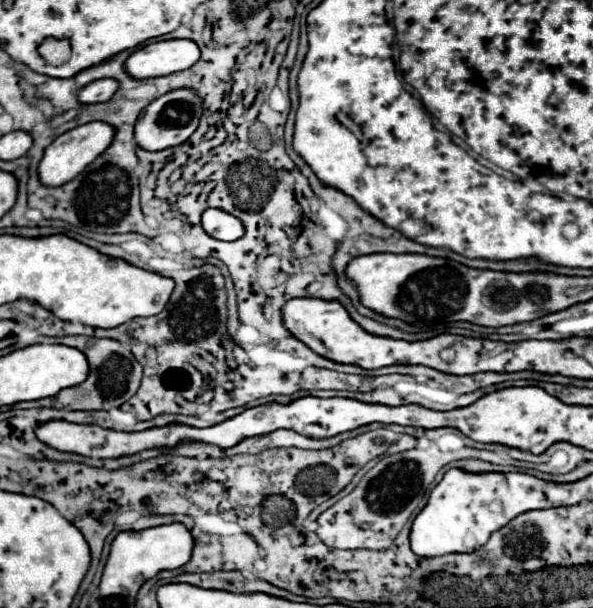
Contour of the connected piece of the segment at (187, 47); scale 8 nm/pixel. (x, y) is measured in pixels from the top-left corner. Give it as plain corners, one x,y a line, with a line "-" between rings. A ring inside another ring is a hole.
169,39
145,45
131,53
125,61
125,69
135,79
161,77
189,69
199,61
199,47
191,39

